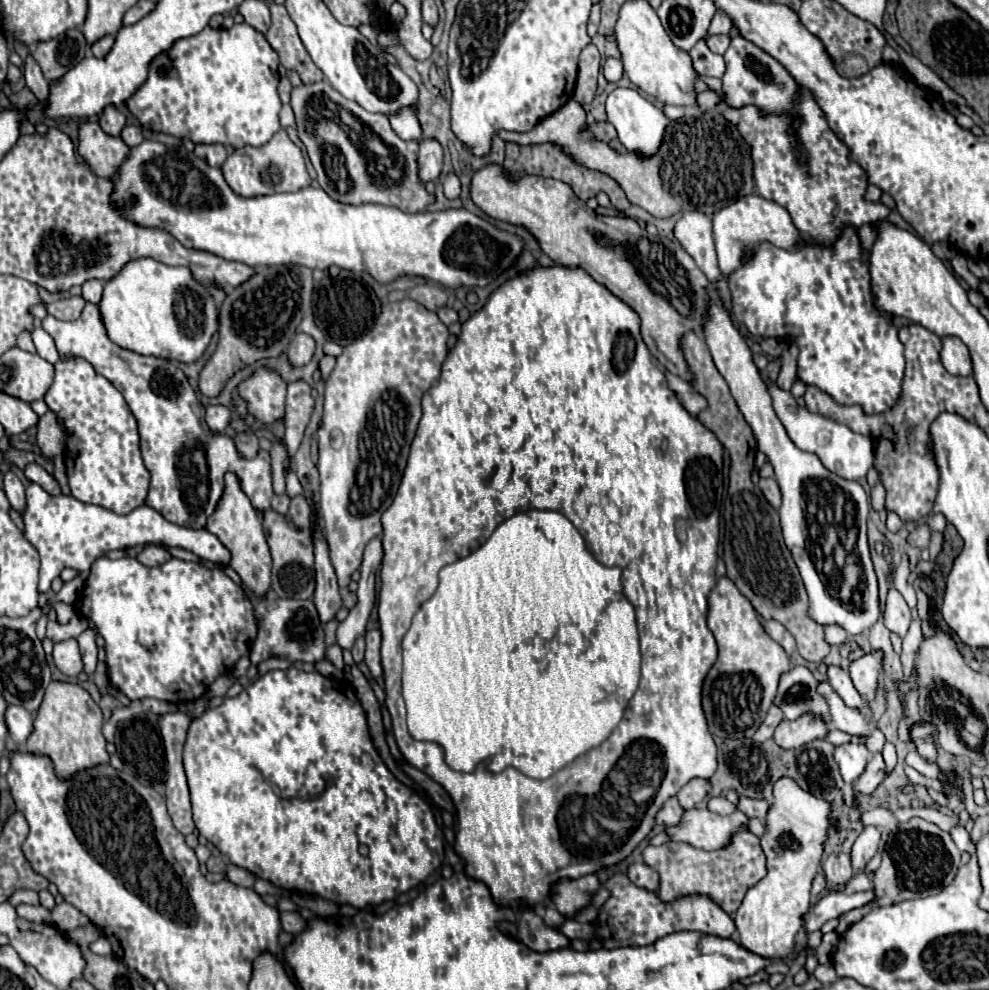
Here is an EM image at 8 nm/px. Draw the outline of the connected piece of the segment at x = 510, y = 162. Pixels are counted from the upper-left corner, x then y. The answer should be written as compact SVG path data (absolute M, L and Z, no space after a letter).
M506 143L506 161L504 161L504 169L510 171L514 177L524 175L524 173L538 173L542 177L552 177L552 179L560 179L564 183L568 183L574 189L574 195L582 201L586 201L588 197L596 197L598 191L604 191L610 197L610 203L618 209L618 211L626 211L632 203L626 199L624 189L608 175L600 173L600 171L588 171L586 167L580 167L578 163L574 163L568 155L562 153L560 147L552 145L552 143L544 143L544 145L518 145L518 143Z

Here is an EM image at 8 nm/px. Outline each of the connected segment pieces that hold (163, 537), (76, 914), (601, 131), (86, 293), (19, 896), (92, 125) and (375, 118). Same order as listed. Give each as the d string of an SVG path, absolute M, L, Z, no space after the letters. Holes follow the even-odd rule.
M30 483L26 487L28 507L22 515L26 533L24 537L38 549L40 553L40 585L38 591L46 593L54 577L60 575L64 567L72 567L76 571L90 571L90 565L112 549L138 547L138 545L164 545L164 547L182 547L198 555L200 559L214 563L230 563L230 551L222 545L222 541L210 533L208 529L188 529L166 521L156 509L142 505L128 515L116 515L100 505L88 505L74 497L66 495L48 495L38 483Z
M66 901L52 909L52 925L62 933L68 933L68 931L82 927L82 925L88 925L88 923L90 923L90 919Z
M594 123L590 125L590 131L596 135L596 139L600 141L610 141L616 137L616 129L610 123Z
M88 279L84 285L82 285L82 297L90 303L100 303L102 299L102 287L104 283L100 279Z
M22 889L22 891L16 891L10 899L8 899L12 905L18 905L18 903L30 903L30 905L40 905L40 901L38 901L38 893L36 891L26 891L26 889Z
M96 121L78 125L78 153L94 175L112 179L128 155L128 145L120 137L102 131Z
M328 81L294 87L290 105L296 115L298 135L318 171L318 183L332 199L348 205L388 205L404 213L424 211L436 201L418 175L418 143L402 141L390 129L386 115L362 109L356 101L342 97ZM364 145L372 151L366 153Z

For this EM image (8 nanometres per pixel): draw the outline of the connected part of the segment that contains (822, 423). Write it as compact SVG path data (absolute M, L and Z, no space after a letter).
M776 381L768 383L768 391L772 395L774 411L776 411L778 419L782 421L782 425L786 427L790 439L796 443L796 447L800 447L802 451L816 453L830 471L834 471L836 475L840 475L844 479L860 479L860 477L866 477L868 469L874 463L874 443L872 443L870 437L860 435L860 433L854 433L846 425L836 423L832 419L826 419L826 417L822 417L818 413L810 413L808 409L804 409L804 407L800 407L796 403L796 399L792 397L790 391L780 389L776 385Z

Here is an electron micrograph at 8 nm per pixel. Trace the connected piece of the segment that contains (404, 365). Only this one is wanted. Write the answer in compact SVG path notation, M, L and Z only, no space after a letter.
M402 299L396 303L386 303L382 307L380 319L376 321L376 325L372 327L370 333L366 333L366 337L356 339L354 343L350 343L348 347L344 347L344 353L336 359L336 367L332 371L332 375L326 381L326 391L324 391L324 415L322 415L322 425L316 431L318 437L318 471L320 471L320 515L324 521L324 535L330 547L330 559L332 565L336 569L336 577L338 577L338 585L340 587L348 587L352 573L360 567L362 563L362 553L364 547L368 545L370 539L378 537L382 533L382 523L380 523L380 515L390 507L392 499L396 497L396 491L400 487L400 479L406 467L406 459L408 459L408 451L410 451L410 443L414 439L418 421L420 421L420 395L424 395L424 391L428 391L428 387L432 387L432 383L436 383L436 379L440 377L440 363L444 361L444 355L448 355L448 329L446 325L438 319L438 315L434 311L428 311L424 305L420 305L414 299Z

